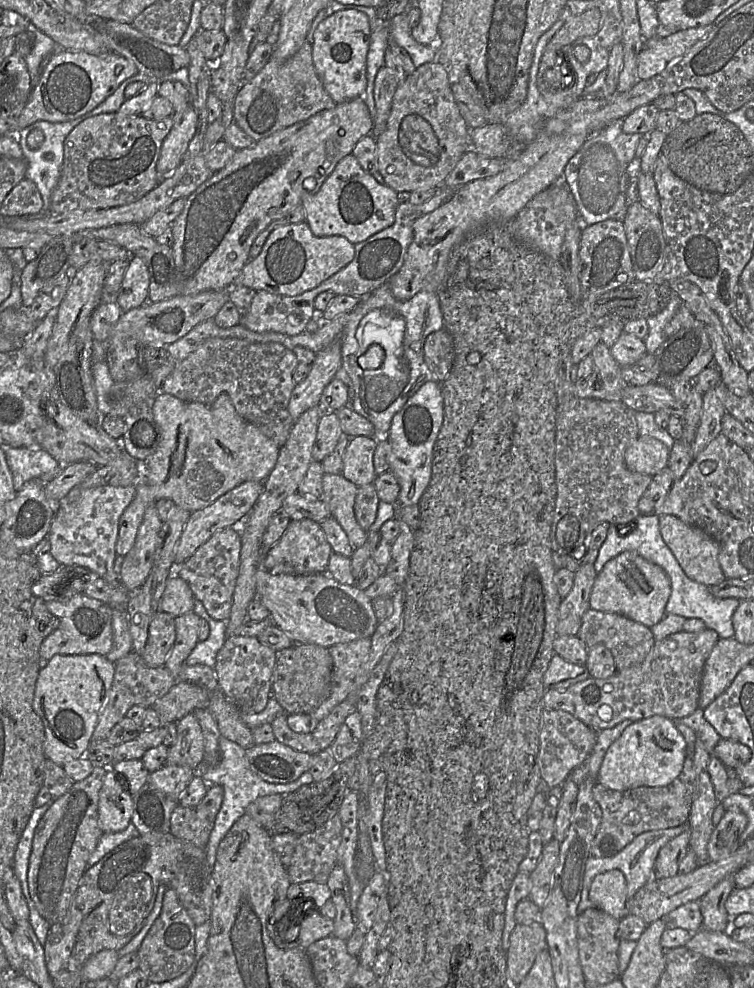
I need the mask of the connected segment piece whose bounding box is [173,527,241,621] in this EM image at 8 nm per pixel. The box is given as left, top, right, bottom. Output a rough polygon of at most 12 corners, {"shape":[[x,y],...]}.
{"shape":[[240,528],[215,532],[173,572],[227,621]]}

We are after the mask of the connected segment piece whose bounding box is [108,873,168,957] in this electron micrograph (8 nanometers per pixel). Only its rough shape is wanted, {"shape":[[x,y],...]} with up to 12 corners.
{"shape":[[147,873],[130,876],[115,894],[109,930],[125,936],[142,929],[119,957],[137,951],[160,915],[168,885]]}

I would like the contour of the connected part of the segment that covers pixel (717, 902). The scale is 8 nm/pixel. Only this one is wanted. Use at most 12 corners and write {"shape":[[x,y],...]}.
{"shape":[[729,875],[699,901],[702,929],[729,932],[725,903],[735,887]]}

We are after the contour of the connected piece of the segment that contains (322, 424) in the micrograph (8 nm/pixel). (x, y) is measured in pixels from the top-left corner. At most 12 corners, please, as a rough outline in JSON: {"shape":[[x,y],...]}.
{"shape":[[337,413],[319,420],[312,461],[322,462],[343,436]]}

